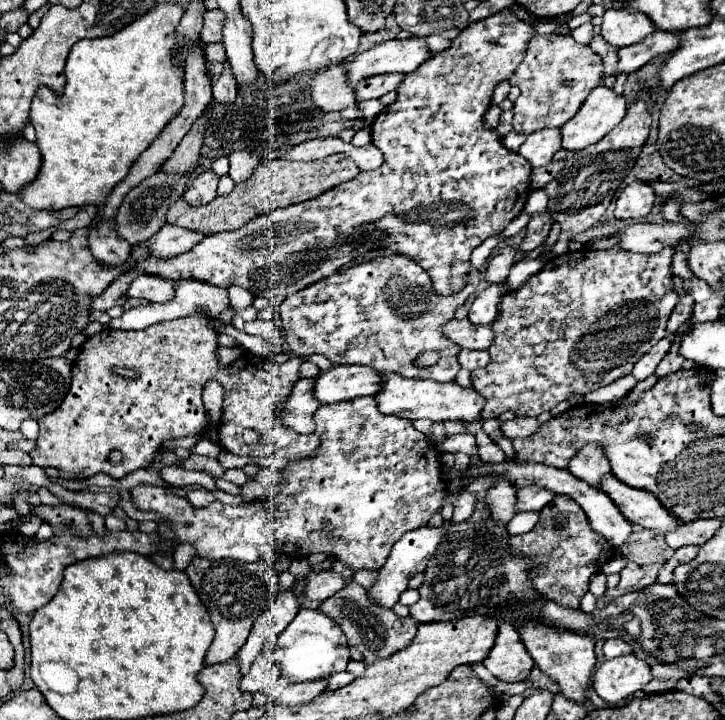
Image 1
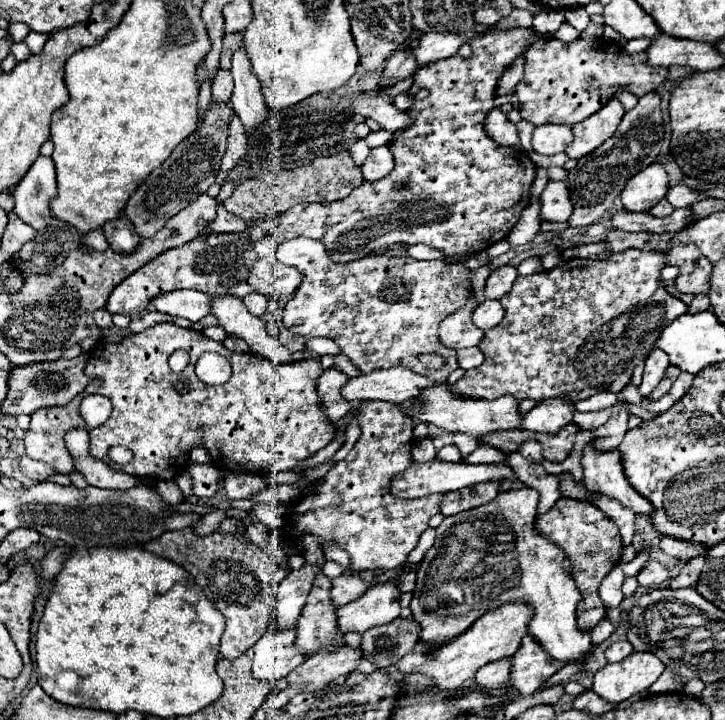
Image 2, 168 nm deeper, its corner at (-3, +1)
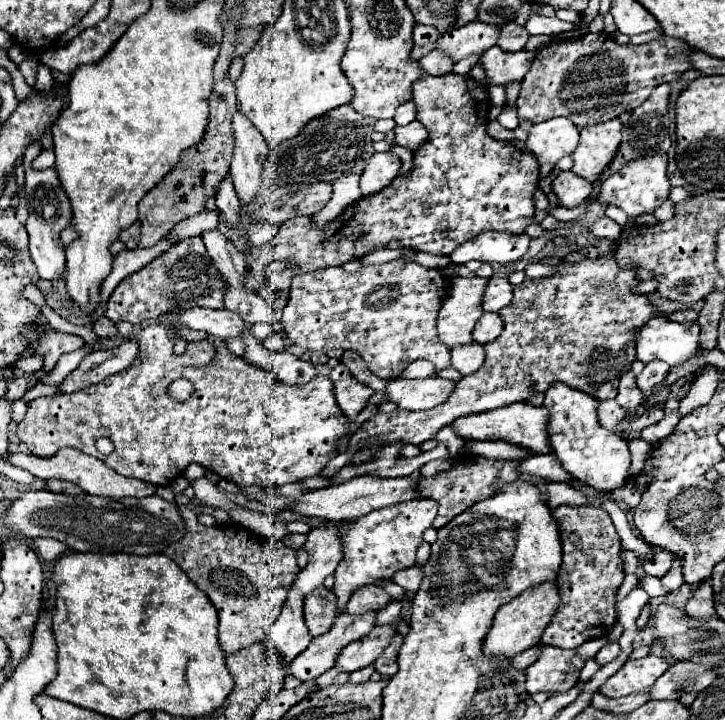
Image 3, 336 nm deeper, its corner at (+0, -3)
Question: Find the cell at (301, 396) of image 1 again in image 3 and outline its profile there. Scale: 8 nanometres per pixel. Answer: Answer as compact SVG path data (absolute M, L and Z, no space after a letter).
M342 363L330 371L330 379L334 383L334 397L338 407L342 409L346 419L354 421L356 415L366 407L366 401L374 391L358 383Z

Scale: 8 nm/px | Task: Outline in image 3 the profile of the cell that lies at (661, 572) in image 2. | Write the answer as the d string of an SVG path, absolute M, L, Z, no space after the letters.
M676 557L674 559L674 565L670 567L670 571L660 579L662 581L662 585L668 589L668 591L674 591L674 589L678 589L680 585L682 585L682 565L680 565L680 559Z

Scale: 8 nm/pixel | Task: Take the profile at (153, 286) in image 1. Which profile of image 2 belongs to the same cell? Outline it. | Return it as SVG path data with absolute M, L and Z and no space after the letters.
M191 289L171 291L169 295L159 295L157 299L153 299L153 307L161 313L185 317L195 323L211 313L211 297Z

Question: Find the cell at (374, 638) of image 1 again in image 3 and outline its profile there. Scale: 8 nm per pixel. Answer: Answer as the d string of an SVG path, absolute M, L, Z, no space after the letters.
M396 633L394 639L390 641L390 647L386 647L386 651L372 663L378 673L382 673L382 675L386 675L386 677L392 677L392 675L398 671L396 659L398 659L398 649L400 649L402 641L404 641L404 637L402 637L400 633Z

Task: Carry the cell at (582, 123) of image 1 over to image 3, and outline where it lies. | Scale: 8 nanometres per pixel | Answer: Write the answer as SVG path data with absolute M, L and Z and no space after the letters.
M610 119L602 125L590 125L580 131L580 143L572 153L572 171L588 181L596 181L608 167L620 145L620 119Z

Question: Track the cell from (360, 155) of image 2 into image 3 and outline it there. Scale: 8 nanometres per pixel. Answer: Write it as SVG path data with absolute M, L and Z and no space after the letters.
M344 173L340 175L334 183L334 195L332 199L328 201L328 205L318 211L314 215L314 219L318 221L318 225L324 225L326 221L332 221L334 215L338 215L342 209L346 209L348 205L354 203L354 199L360 199L362 193L360 193L360 187L358 187L358 175L356 173Z

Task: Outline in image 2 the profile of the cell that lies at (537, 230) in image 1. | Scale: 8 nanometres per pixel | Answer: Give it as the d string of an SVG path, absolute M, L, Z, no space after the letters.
M549 181L541 193L541 219L551 223L565 223L573 213L567 181Z

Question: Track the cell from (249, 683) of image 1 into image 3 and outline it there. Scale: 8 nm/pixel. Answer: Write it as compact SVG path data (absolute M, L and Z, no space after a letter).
M290 591L282 607L282 613L274 621L268 637L264 639L266 647L274 651L284 665L290 665L312 641L302 617L302 605L304 595Z

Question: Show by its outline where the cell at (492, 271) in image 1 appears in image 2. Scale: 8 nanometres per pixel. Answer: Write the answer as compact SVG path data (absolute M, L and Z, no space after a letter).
M503 265L503 267L495 269L485 283L485 297L487 299L501 299L503 295L507 295L511 291L515 279L517 279L515 267Z

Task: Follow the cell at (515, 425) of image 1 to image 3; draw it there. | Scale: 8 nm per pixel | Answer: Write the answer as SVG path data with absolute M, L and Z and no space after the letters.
M562 383L552 385L546 391L544 407L548 409L548 443L552 453L560 459L562 467L576 477L578 481L598 489L598 491L614 491L628 483L630 475L630 451L622 437L616 437L612 431L606 431L596 419L598 401L582 391L570 389Z

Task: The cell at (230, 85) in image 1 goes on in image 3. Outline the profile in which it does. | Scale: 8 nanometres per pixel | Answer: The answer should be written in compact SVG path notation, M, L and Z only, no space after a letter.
M230 173L226 175L224 183L220 183L218 187L218 195L216 195L216 207L220 209L220 213L226 217L226 225L234 227L238 223L238 211L240 211L240 199L234 193L234 185L232 185L232 177Z

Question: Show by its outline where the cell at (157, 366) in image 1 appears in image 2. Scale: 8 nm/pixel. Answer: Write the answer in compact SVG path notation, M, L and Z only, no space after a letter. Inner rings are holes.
M159 323L159 325L145 329L143 333L129 335L123 343L99 341L97 349L91 353L91 359L85 367L85 373L91 379L91 383L71 403L67 403L63 407L43 407L43 409L33 411L31 425L25 431L25 447L27 447L25 453L31 459L39 459L39 461L53 465L63 475L71 473L73 459L65 449L63 435L69 429L85 427L85 421L79 415L79 405L85 399L85 395L103 395L113 403L113 413L105 425L89 431L91 453L105 463L113 463L107 455L107 449L111 445L123 445L123 447L131 449L133 459L123 467L117 465L119 471L125 471L135 477L157 479L157 481L173 479L187 467L189 453L193 447L205 447L213 459L213 465L219 469L231 469L235 473L255 473L255 475L273 475L273 473L281 473L281 471L289 471L289 469L295 469L301 461L315 455L335 437L335 425L329 423L329 419L321 411L321 399L317 395L317 379L323 371L325 369L315 359L305 359L305 361L287 363L287 365L273 365L253 353L249 353L249 355L233 353L233 351L225 349L223 343L217 343L193 329L183 329L173 323ZM175 349L187 349L191 355L189 365L181 373L173 373L167 365L167 357ZM205 351L215 351L215 353L223 355L225 359L229 359L229 363L235 369L241 369L241 383L235 383L229 379L221 387L211 387L211 385L205 385L203 381L199 381L195 375L195 363ZM179 381L187 385L187 391L177 393L173 389L173 385Z

